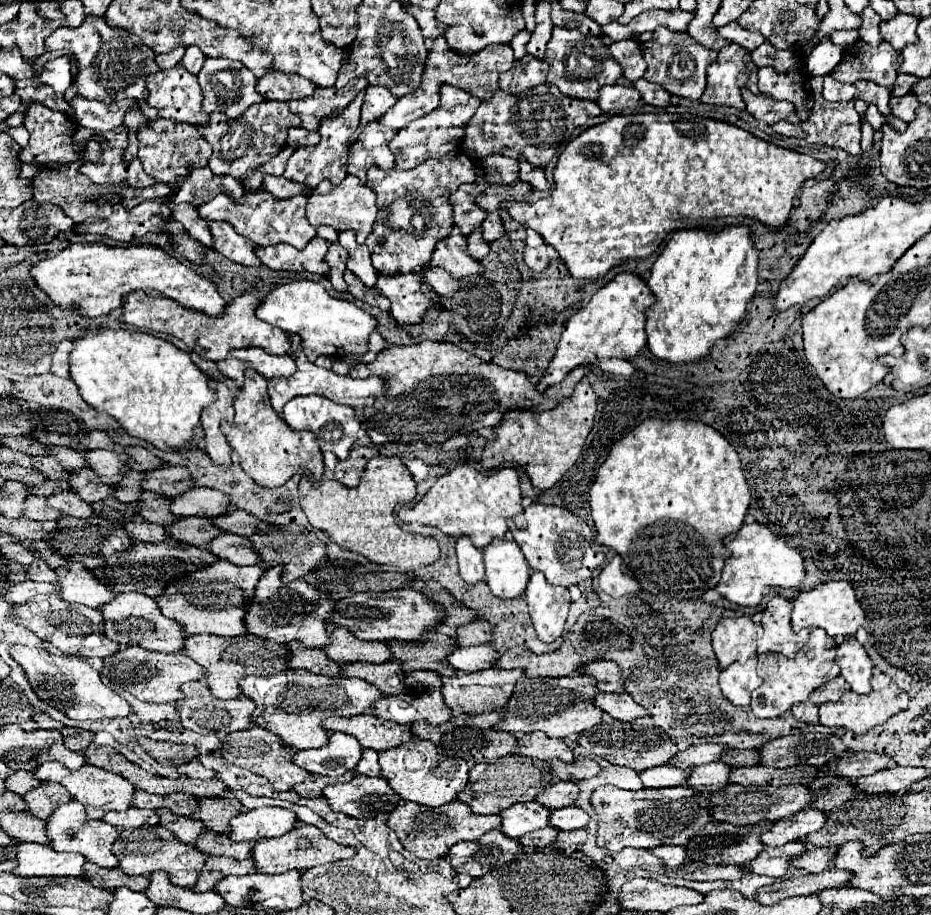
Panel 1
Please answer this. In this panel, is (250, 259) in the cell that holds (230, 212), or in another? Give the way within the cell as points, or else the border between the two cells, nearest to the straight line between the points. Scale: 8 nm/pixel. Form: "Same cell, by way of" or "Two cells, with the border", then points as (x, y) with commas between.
Two cells, with the border (208, 222), (212, 220), (230, 223), (238, 235), (243, 235), (246, 239), (250, 239), (251, 242), (255, 243), (255, 246)

